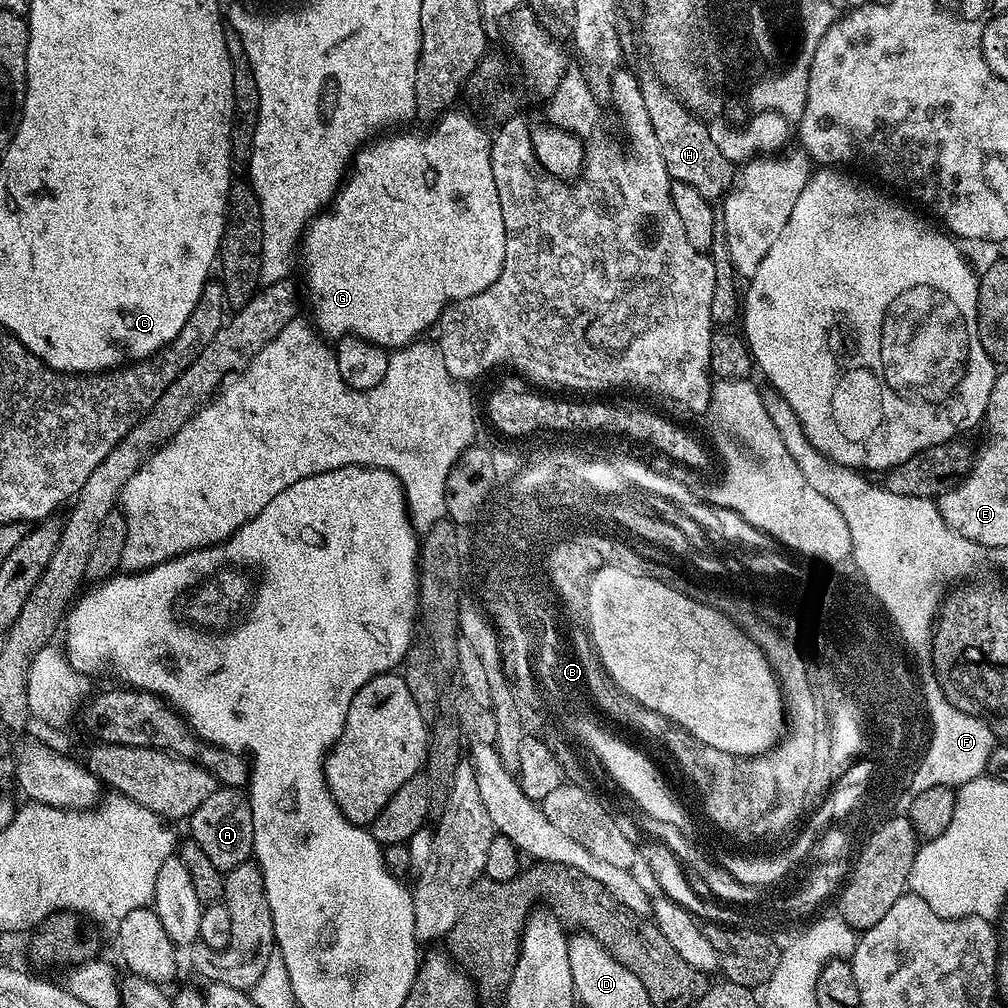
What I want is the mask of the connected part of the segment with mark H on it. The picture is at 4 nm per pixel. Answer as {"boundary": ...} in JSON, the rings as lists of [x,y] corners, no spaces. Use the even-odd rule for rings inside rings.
{"boundary":[[[655,73],[641,75],[640,89],[646,105],[646,112],[654,127],[654,136],[658,141],[662,160],[667,174],[674,182],[682,181],[693,186],[707,200],[716,202],[729,191],[734,181],[734,164],[714,146],[707,125],[677,98]]]}

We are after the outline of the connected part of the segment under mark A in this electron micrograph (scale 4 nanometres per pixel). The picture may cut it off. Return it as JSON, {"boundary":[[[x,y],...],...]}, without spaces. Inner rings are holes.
{"boundary":[[[217,786],[210,794],[210,798],[206,798],[202,806],[192,811],[190,823],[192,823],[190,838],[198,842],[198,846],[202,846],[203,852],[209,856],[210,862],[214,862],[220,873],[228,873],[240,863],[250,860],[253,834],[252,811],[247,795],[241,789]]]}

